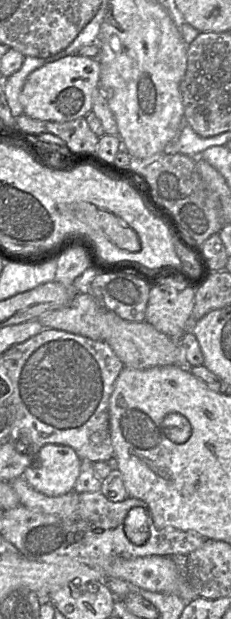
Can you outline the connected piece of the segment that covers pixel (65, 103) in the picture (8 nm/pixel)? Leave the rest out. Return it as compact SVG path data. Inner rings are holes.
M70 55L47 63L27 77L19 101L27 116L52 122L68 122L85 117L93 106L93 92L99 89L100 63L91 57Z

